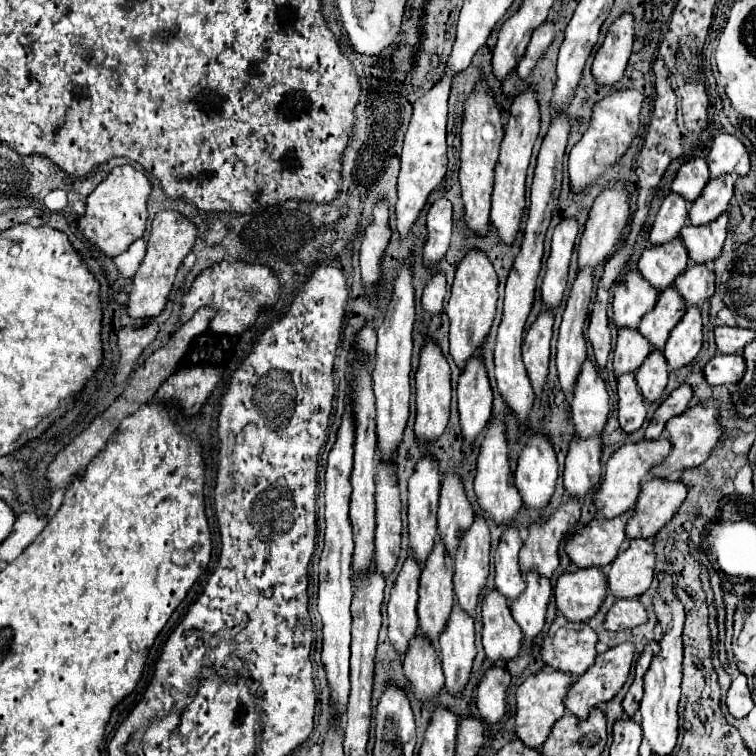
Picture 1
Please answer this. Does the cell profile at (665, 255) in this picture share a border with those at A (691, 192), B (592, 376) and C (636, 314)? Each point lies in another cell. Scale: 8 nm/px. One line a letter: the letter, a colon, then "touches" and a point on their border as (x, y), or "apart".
A: apart
B: apart
C: touches (645, 280)

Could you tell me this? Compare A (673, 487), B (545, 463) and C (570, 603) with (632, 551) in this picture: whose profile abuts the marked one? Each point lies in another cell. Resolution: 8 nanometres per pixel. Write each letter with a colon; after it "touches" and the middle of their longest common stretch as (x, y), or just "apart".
A: touches (641, 537)
B: apart
C: touches (606, 581)

